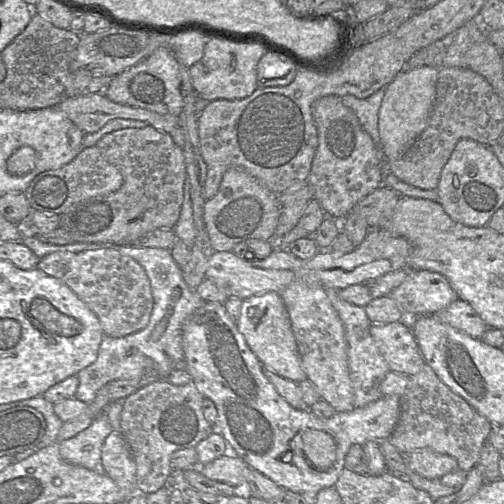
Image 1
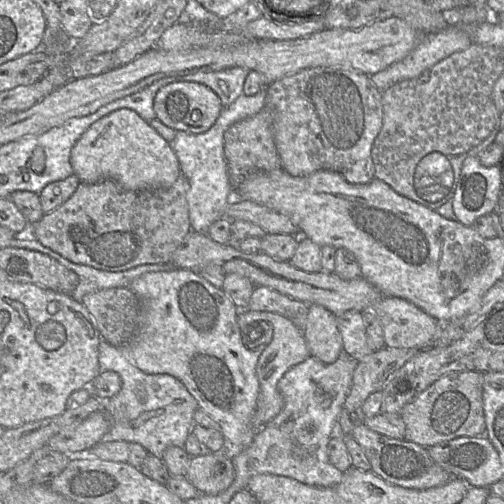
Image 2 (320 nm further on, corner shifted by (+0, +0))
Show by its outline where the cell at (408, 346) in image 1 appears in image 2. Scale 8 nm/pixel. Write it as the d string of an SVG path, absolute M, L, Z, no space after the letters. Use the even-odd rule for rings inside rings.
M349 310L337 317L338 328L343 341L343 350L357 361L371 354L368 345L365 322L361 312Z

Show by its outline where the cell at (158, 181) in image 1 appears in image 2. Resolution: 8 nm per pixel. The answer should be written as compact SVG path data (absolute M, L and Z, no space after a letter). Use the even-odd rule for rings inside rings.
M182 174L169 189L157 191L128 190L113 180L80 182L72 196L31 225L28 234L74 263L104 271L120 272L143 264L170 264L172 254L192 230L187 190L188 183Z

